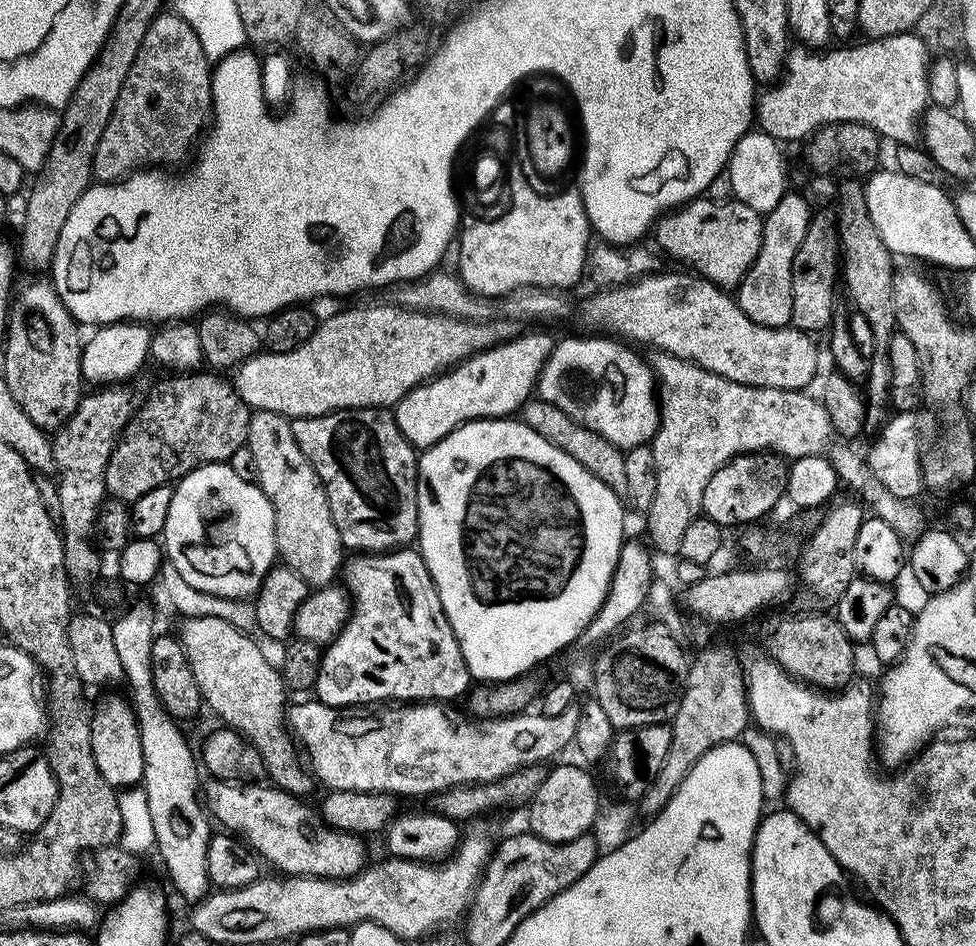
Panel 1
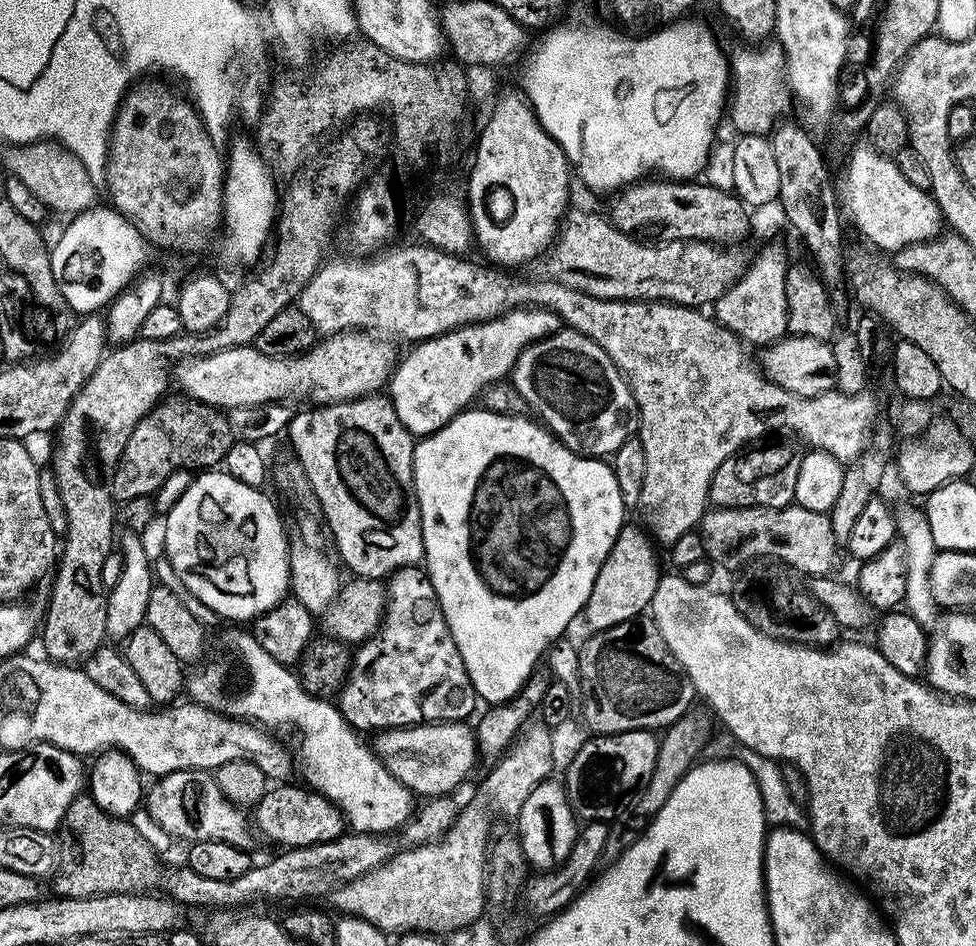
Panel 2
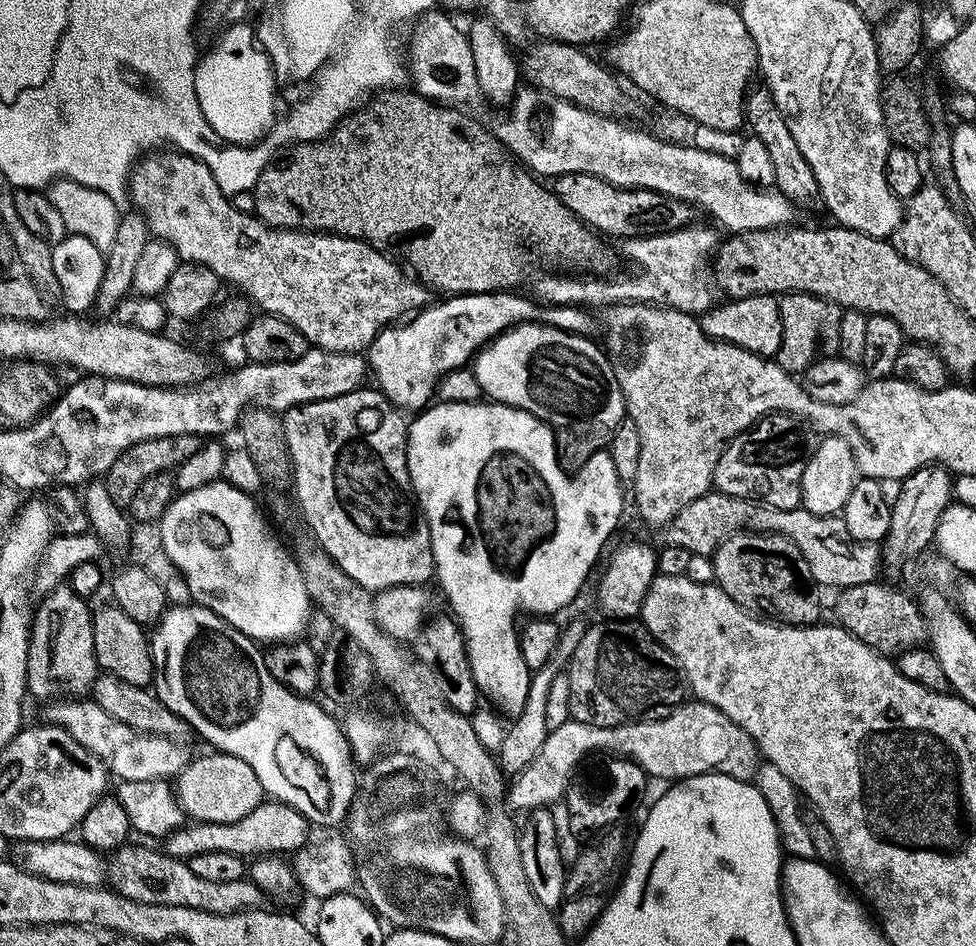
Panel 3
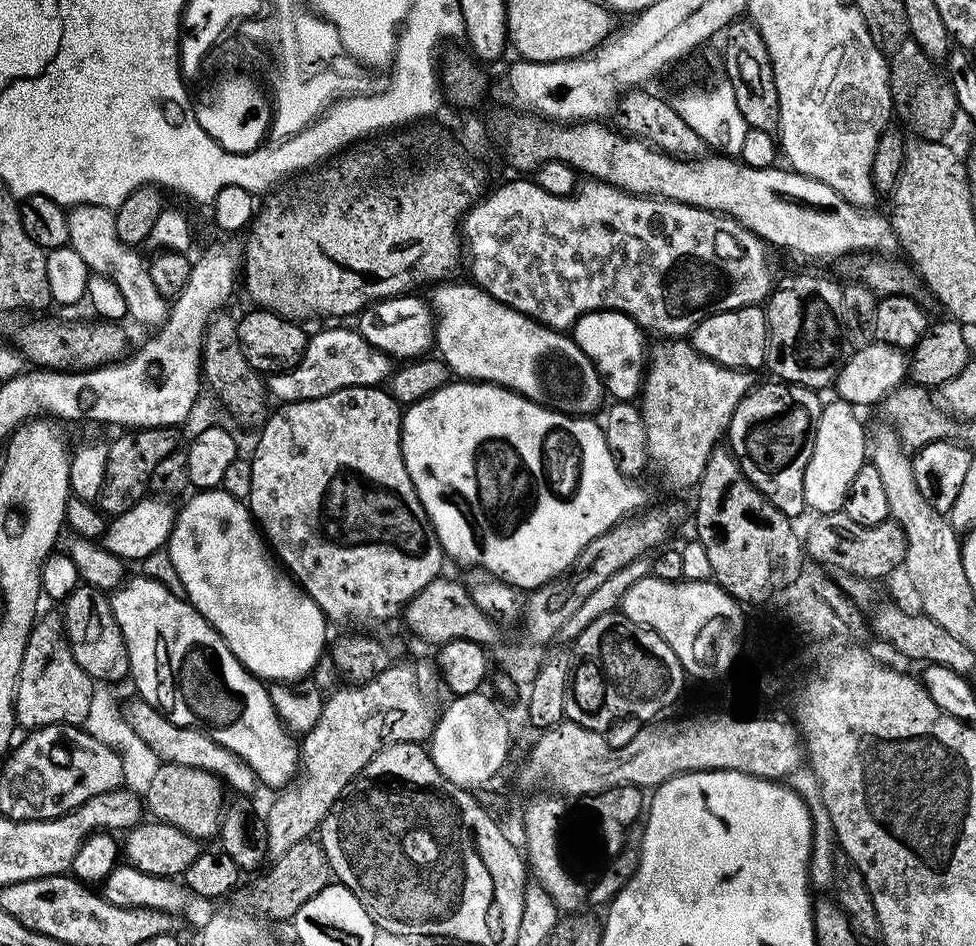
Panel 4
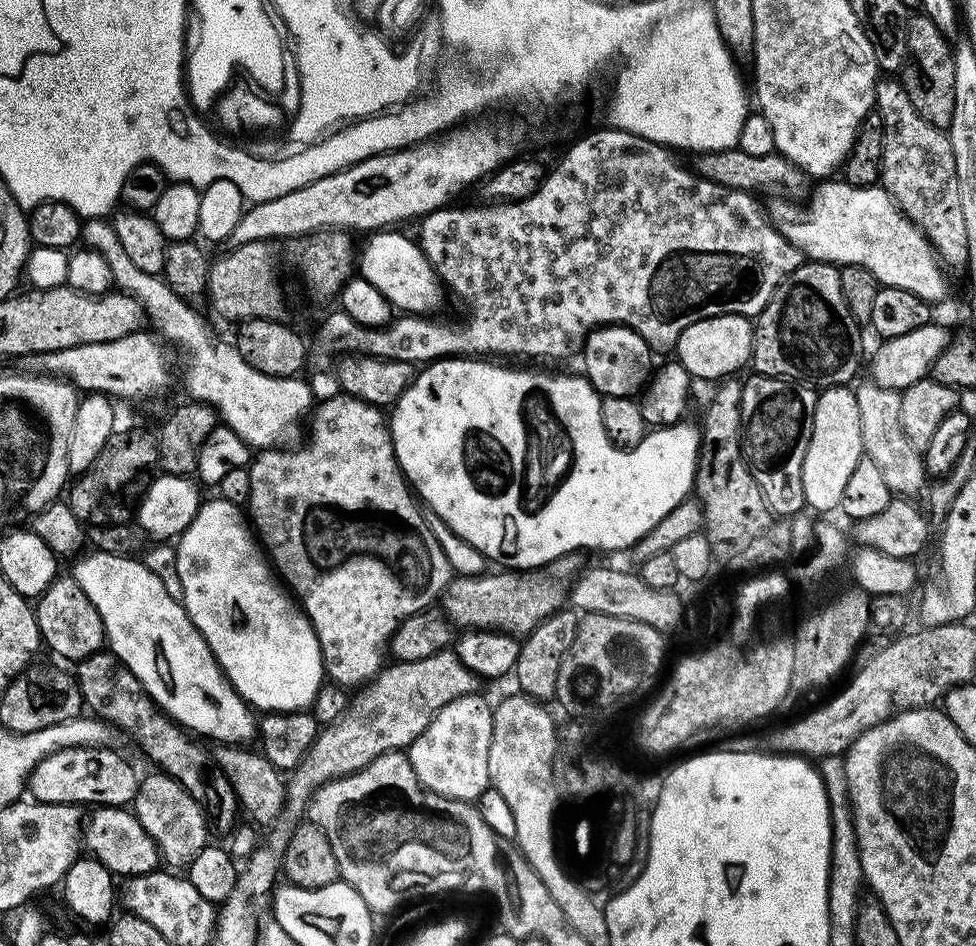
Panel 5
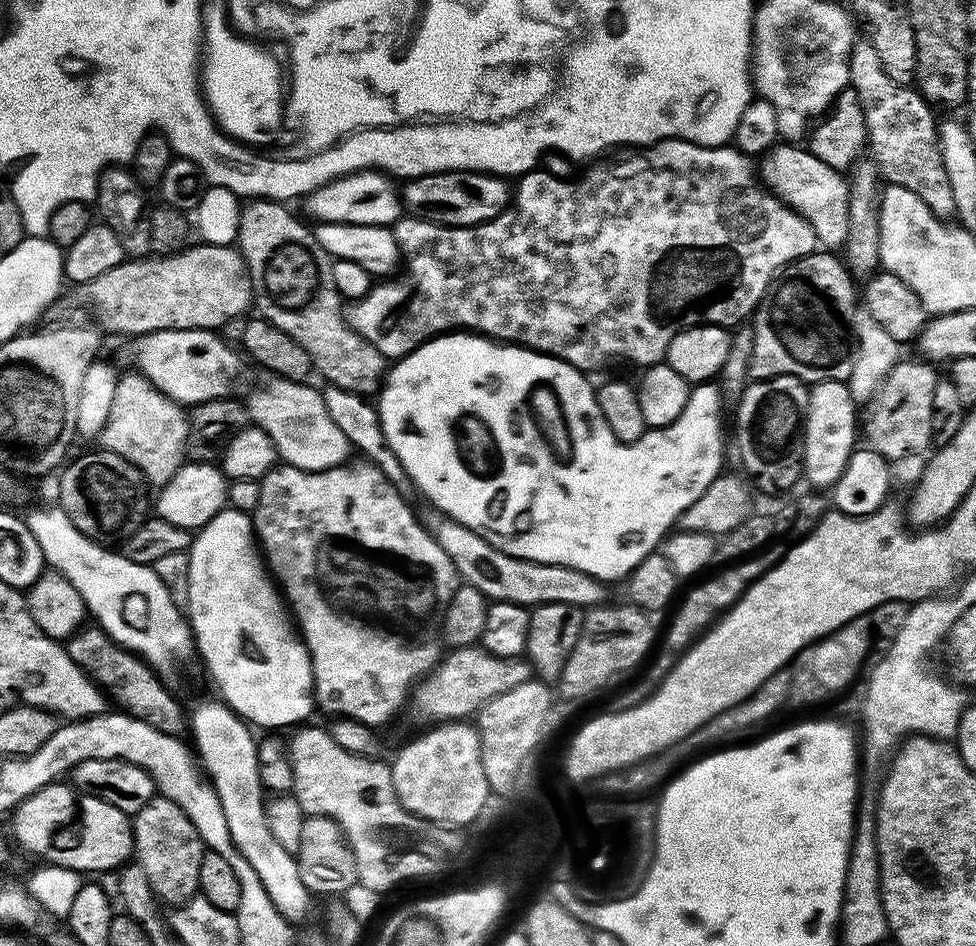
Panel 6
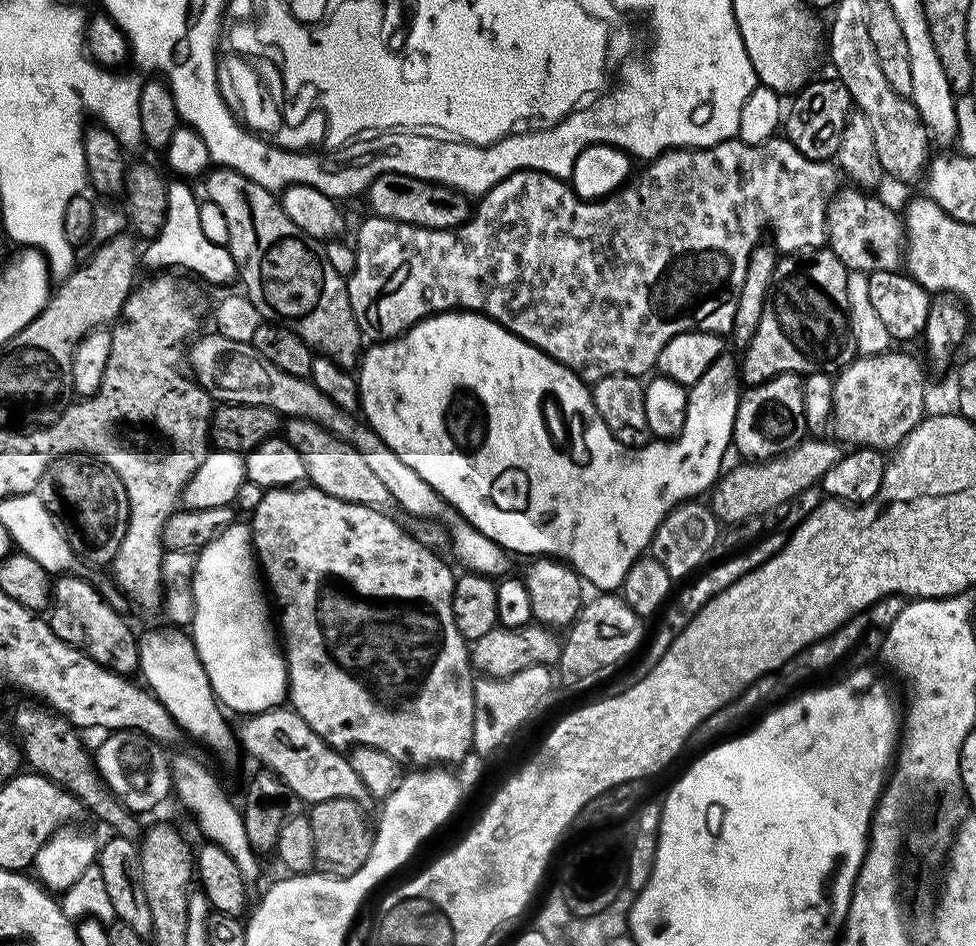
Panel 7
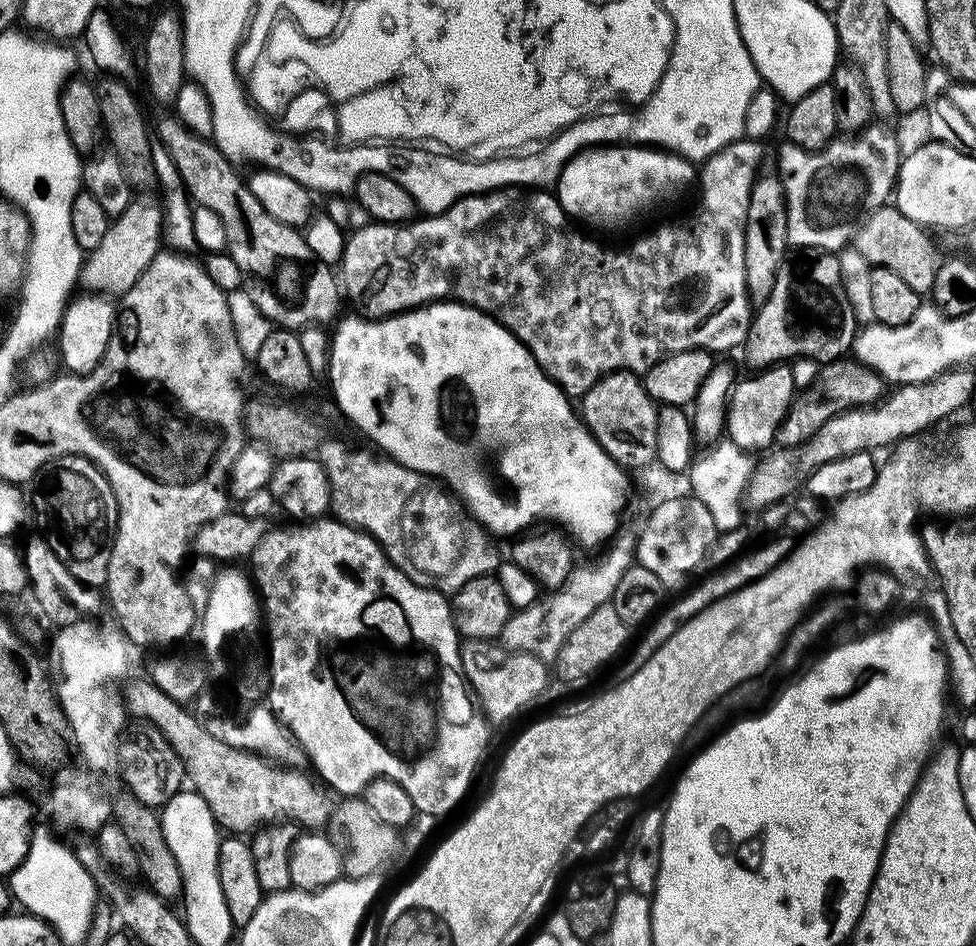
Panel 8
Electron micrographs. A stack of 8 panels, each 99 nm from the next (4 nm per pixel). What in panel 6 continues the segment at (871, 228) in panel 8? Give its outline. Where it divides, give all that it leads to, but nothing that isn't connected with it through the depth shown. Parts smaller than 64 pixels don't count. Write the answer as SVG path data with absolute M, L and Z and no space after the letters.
M788 142L773 147L766 159L758 166L761 183L807 221L823 249L843 249L849 238L849 181L845 175L813 156L808 149Z

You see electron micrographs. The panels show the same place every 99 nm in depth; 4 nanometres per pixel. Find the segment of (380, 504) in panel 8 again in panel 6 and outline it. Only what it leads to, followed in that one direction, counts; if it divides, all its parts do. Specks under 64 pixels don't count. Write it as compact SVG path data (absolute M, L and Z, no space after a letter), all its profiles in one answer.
M273 379L266 389L254 393L248 401L249 419L266 430L274 442L277 457L287 466L304 472L324 472L341 467L352 452L352 445L334 424L321 391L311 384Z

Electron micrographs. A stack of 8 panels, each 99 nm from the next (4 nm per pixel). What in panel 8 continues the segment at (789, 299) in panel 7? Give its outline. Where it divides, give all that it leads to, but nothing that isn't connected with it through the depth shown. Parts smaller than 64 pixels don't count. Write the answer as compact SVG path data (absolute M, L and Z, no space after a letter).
M800 250L789 255L778 270L770 298L759 305L748 327L742 353L752 370L763 370L804 357L820 366L845 355L858 331L858 321L842 286L840 258L823 250Z

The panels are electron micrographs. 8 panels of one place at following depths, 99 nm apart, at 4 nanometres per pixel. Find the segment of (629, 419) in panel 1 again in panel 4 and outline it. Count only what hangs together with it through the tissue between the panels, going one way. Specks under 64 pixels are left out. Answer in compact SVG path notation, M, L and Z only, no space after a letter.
M437 283L431 289L433 292L432 300L430 299L434 313L434 348L439 359L448 365L449 373L456 375L457 372L460 375L457 377L468 382L500 384L544 408L554 409L555 412L586 416L601 411L606 400L604 382L590 358L586 358L586 354L582 354L580 347L573 342L571 335L531 320L529 316L498 302L490 294L477 288L475 283L452 283Z

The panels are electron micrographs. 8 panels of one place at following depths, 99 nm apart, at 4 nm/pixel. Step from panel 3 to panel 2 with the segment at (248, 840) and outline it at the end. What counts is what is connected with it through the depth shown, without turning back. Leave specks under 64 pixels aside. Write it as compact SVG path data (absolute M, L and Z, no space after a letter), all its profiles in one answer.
M292 784L269 787L265 795L254 805L257 828L255 831L260 831L266 839L273 840L276 844L284 844L280 846L285 849L305 848L345 835L346 821L339 808L319 792L313 792L304 786L299 787L295 788Z

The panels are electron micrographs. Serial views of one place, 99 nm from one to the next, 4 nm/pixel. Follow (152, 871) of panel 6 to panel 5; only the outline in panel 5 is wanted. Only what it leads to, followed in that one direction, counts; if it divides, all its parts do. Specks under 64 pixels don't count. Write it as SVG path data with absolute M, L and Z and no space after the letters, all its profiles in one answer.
M157 772L144 777L137 785L132 811L135 813L142 828L151 836L160 852L161 861L172 870L185 869L190 861L207 847L210 824L205 809L199 801L165 772Z

